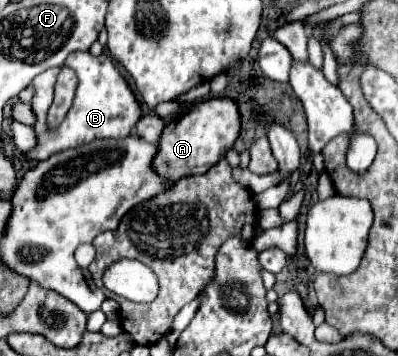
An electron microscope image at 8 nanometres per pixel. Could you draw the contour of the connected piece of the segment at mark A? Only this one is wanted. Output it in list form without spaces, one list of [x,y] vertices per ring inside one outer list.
[[[211,97],[197,103],[183,117],[169,121],[161,135],[159,153],[155,157],[155,169],[169,181],[177,181],[187,175],[197,175],[219,163],[233,147],[241,133],[239,105],[229,97]]]

